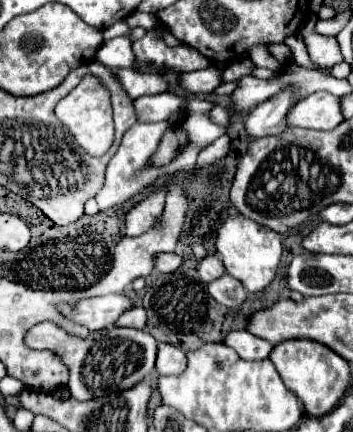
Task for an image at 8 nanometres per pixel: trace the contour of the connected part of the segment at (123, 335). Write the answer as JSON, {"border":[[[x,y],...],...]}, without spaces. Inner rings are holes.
{"border":[[[51,321],[39,323],[27,331],[25,343],[31,349],[47,349],[55,353],[69,369],[69,389],[71,397],[77,401],[87,401],[95,397],[105,397],[109,393],[119,393],[137,385],[145,379],[153,367],[157,357],[157,341],[153,335],[141,329],[129,327],[111,327],[103,331],[93,331],[87,337],[77,337]]]}

